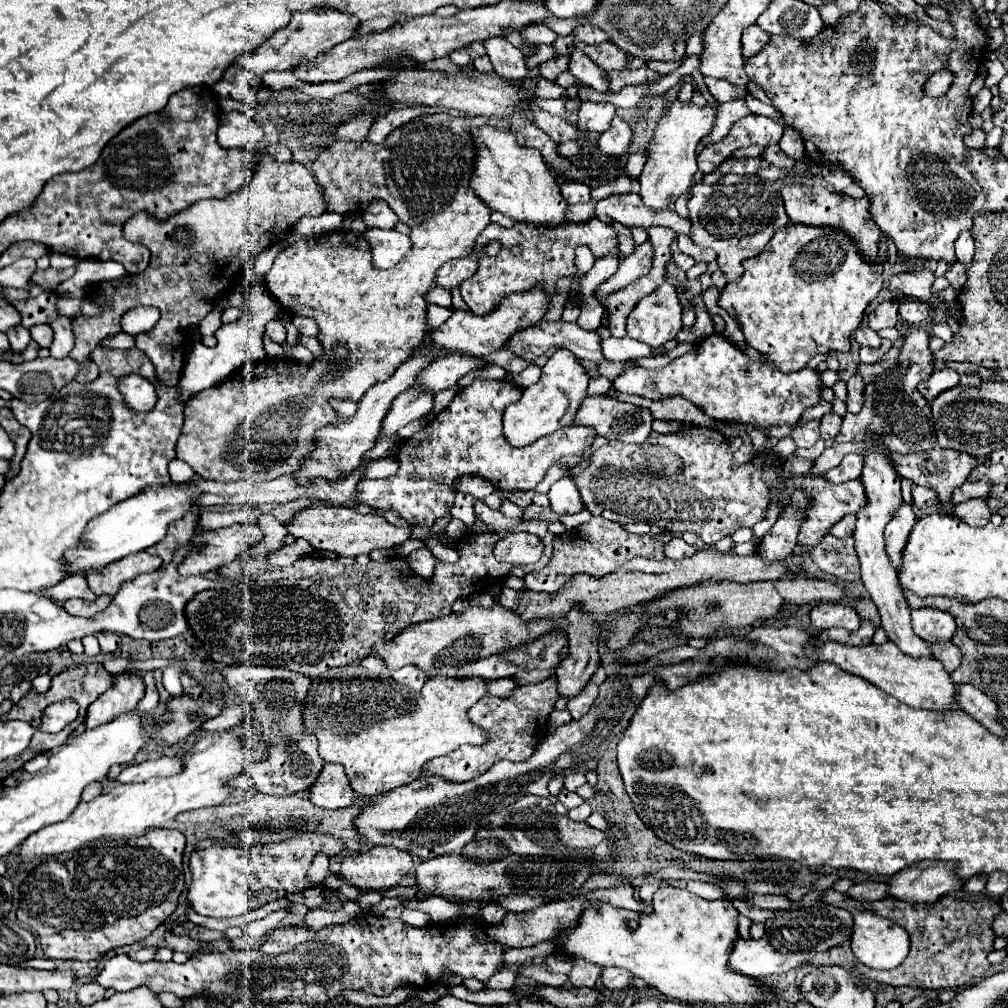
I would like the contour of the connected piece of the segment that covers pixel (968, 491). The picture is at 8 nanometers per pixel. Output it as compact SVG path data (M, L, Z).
M965 482L961 488L953 492L953 504L959 504L969 498L985 498L989 494L991 484L987 482Z

